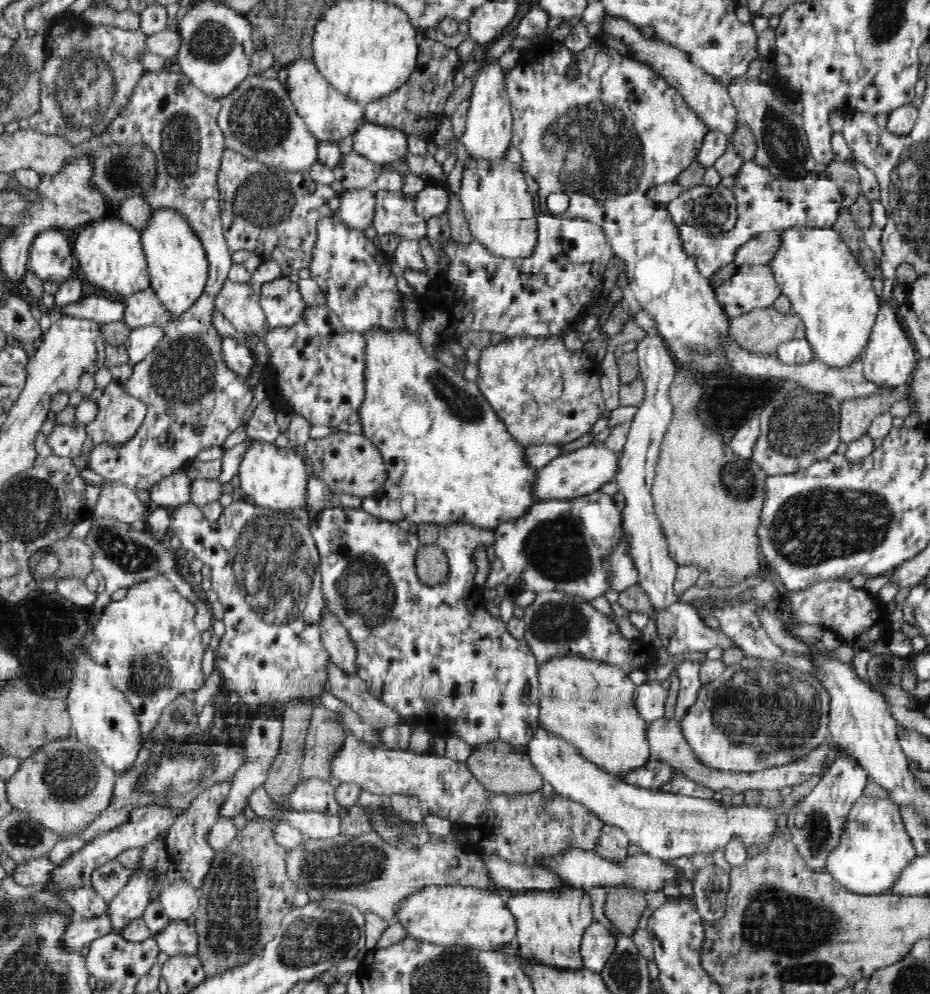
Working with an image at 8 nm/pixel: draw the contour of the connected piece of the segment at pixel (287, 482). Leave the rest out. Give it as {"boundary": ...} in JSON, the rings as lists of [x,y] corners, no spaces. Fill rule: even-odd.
{"boundary":[[[253,441],[239,469],[240,488],[246,494],[247,501],[257,506],[288,513],[304,510],[309,507],[309,475],[306,473],[305,464],[304,458],[289,447]]]}

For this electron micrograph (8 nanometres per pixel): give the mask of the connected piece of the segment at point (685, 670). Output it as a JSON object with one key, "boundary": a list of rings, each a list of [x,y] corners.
{"boundary":[[[684,660],[678,666],[678,679],[680,679],[678,698],[675,704],[676,722],[688,714],[688,708],[696,704],[698,692],[703,687],[699,678],[699,663],[692,660]]]}

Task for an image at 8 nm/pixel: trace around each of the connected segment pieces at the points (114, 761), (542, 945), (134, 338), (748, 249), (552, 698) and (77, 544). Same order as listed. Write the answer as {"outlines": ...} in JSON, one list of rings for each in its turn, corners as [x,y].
{"outlines":[[[[85,650],[74,662],[74,678],[70,680],[66,702],[74,737],[114,772],[130,770],[138,752],[145,747],[140,721],[132,704],[111,682],[109,670],[103,664],[96,664]]],[[[562,888],[560,892],[520,891],[506,899],[506,905],[518,921],[518,951],[522,961],[532,961],[556,971],[582,971],[585,969],[580,954],[583,937],[594,920],[585,889]]],[[[158,325],[137,326],[131,330],[125,342],[129,363],[134,364],[144,360],[164,338],[165,328]]],[[[775,230],[762,232],[758,237],[748,240],[744,246],[738,248],[736,265],[769,265],[778,255],[778,250],[782,246],[782,231]]],[[[567,655],[565,658],[554,658],[542,668],[538,666],[538,682],[540,685],[539,721],[544,731],[570,743],[586,760],[601,766],[608,774],[617,777],[628,776],[630,772],[636,772],[650,762],[652,758],[648,737],[649,721],[638,713],[638,708],[634,704],[637,685],[619,665]]],[[[69,535],[60,543],[48,547],[47,552],[54,554],[60,562],[58,572],[53,575],[54,579],[74,577],[84,581],[90,572],[95,572],[92,549],[84,540]]]]}

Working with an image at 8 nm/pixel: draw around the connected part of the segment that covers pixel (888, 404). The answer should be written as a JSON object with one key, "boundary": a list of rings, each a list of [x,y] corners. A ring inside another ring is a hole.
{"boundary":[[[903,385],[890,394],[868,396],[862,400],[842,401],[840,410],[840,440],[846,444],[864,436],[872,426],[874,419],[888,412],[898,400],[908,398]]]}

